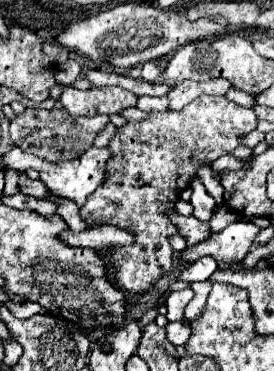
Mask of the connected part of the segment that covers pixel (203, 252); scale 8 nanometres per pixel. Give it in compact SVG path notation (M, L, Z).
M236 220L230 226L226 226L220 234L214 234L192 248L186 248L180 254L180 260L182 264L186 264L186 262L196 262L202 256L212 256L216 262L226 262L226 264L242 262L250 252L256 234L258 230L252 222Z

